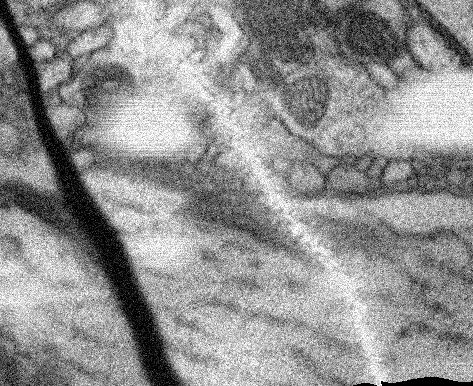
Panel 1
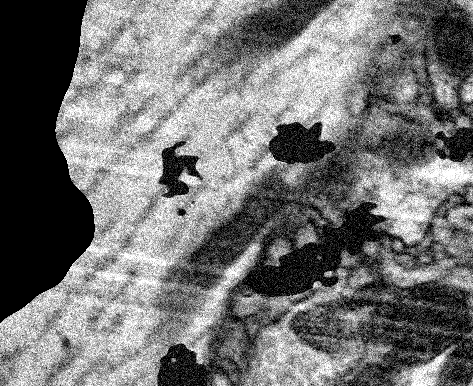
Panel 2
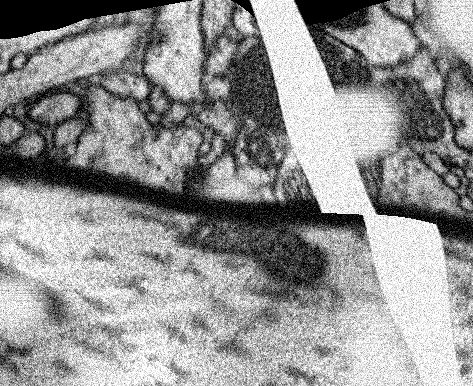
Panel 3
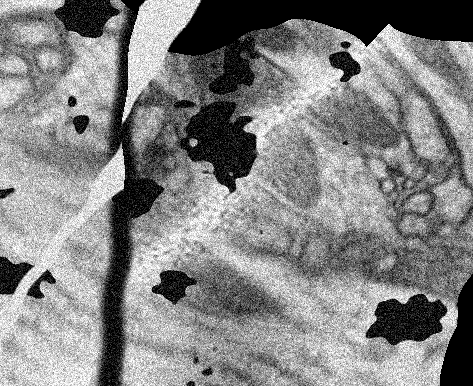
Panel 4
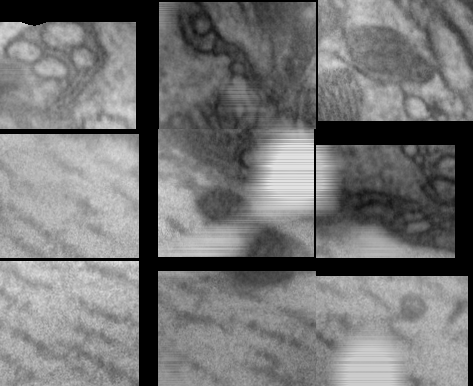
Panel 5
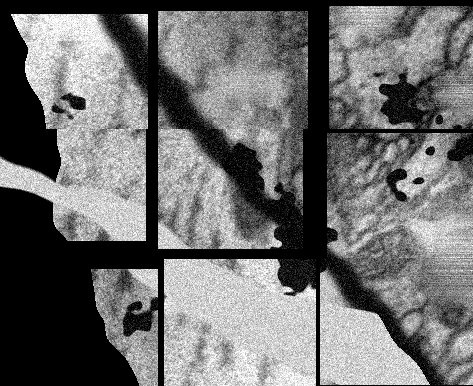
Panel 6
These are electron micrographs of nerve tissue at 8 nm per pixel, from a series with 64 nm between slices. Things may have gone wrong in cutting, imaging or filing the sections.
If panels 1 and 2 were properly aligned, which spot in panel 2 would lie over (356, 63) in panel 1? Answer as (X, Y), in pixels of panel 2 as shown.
(335, 382)

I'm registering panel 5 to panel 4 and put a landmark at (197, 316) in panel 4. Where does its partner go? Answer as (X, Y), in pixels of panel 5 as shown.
(251, 288)

